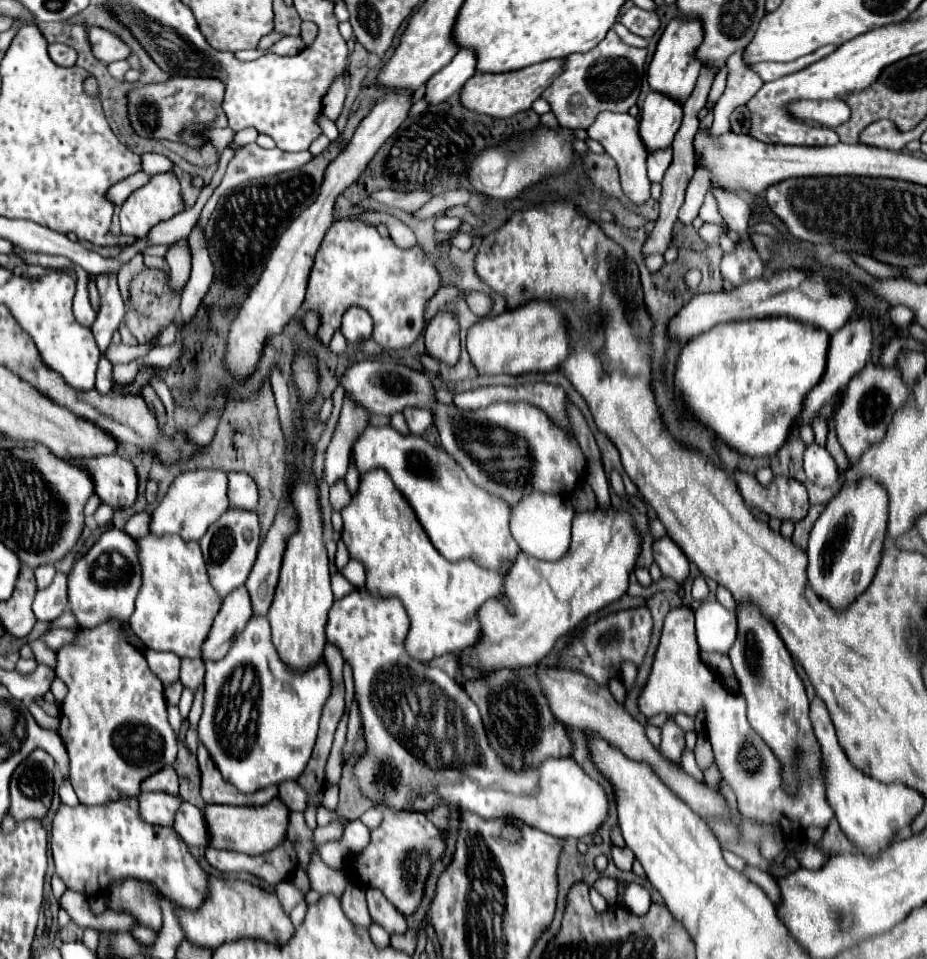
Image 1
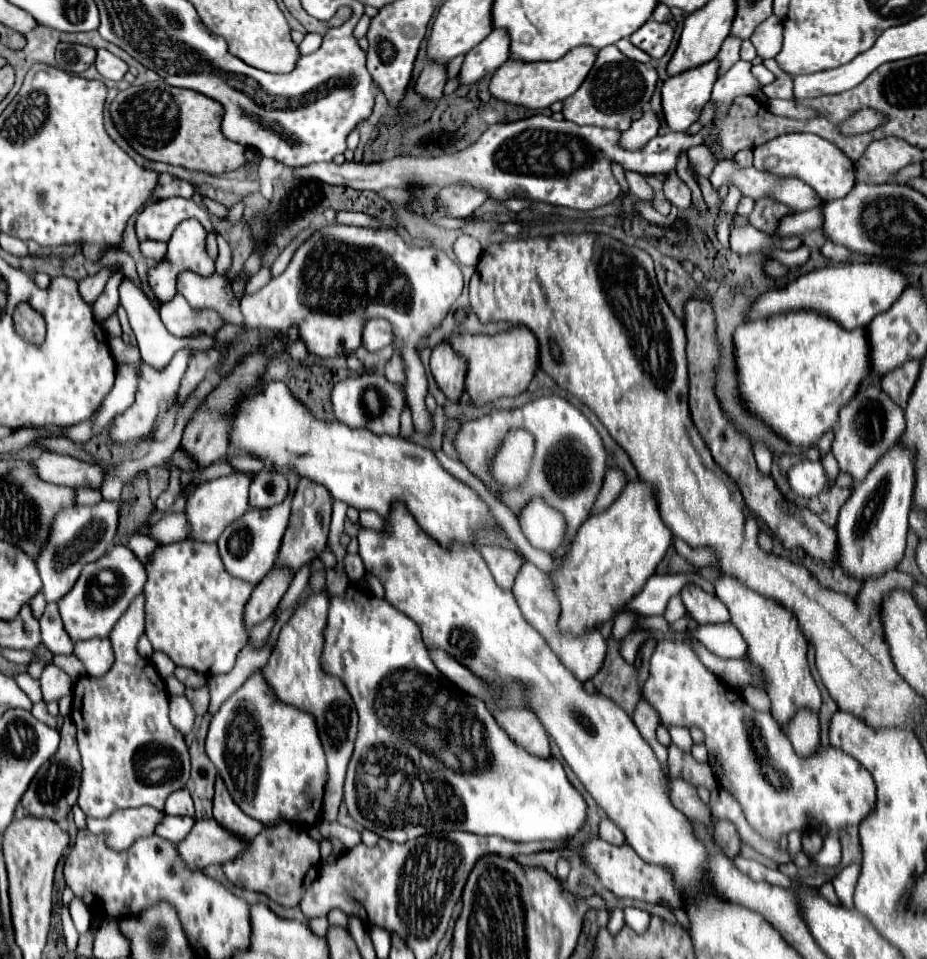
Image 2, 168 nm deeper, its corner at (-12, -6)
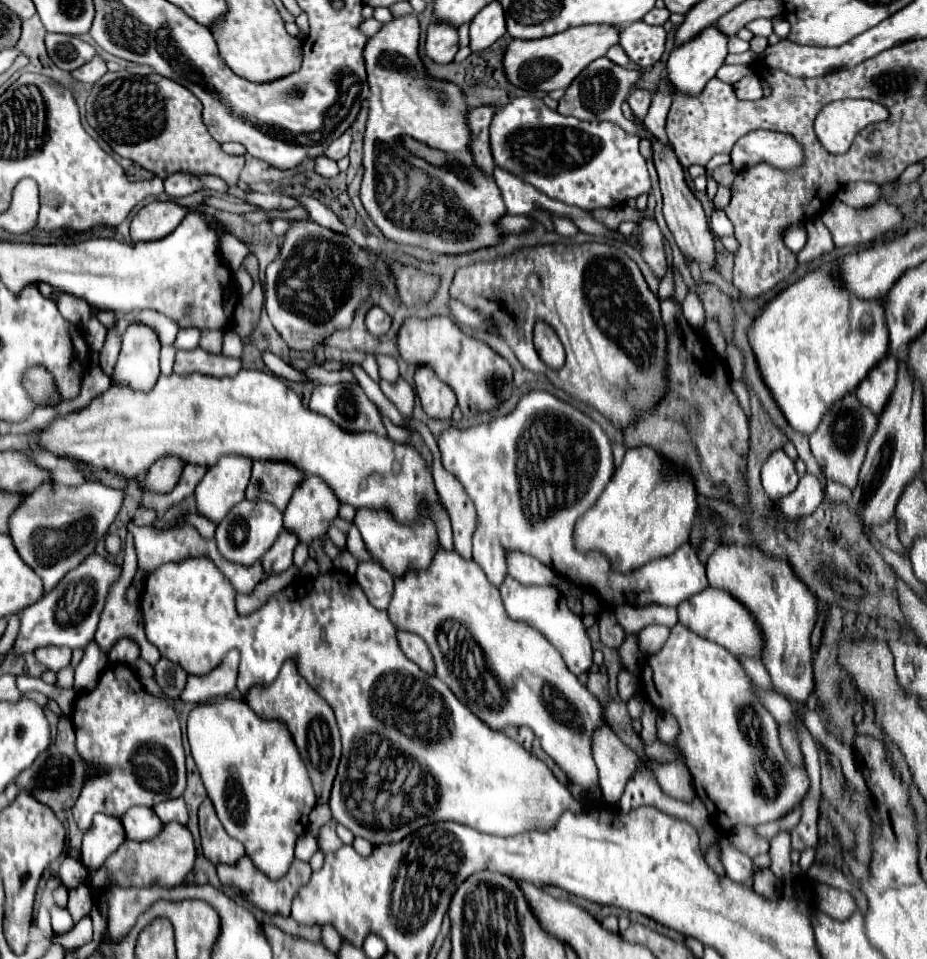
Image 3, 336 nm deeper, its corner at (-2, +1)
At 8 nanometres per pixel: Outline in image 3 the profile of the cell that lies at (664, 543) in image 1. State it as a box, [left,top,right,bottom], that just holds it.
[678,588,762,658]

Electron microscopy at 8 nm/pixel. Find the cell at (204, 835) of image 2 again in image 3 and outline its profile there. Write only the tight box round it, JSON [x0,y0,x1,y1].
[88,824,196,894]

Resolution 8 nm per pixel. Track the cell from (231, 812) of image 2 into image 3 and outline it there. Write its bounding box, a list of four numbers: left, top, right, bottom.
[198,798,246,864]

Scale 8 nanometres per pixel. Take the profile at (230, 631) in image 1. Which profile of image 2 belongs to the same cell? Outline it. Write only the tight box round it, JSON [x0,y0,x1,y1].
[246,565,294,625]

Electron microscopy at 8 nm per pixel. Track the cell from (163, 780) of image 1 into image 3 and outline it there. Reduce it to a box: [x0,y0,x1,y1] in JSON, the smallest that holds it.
[154,798,188,824]

